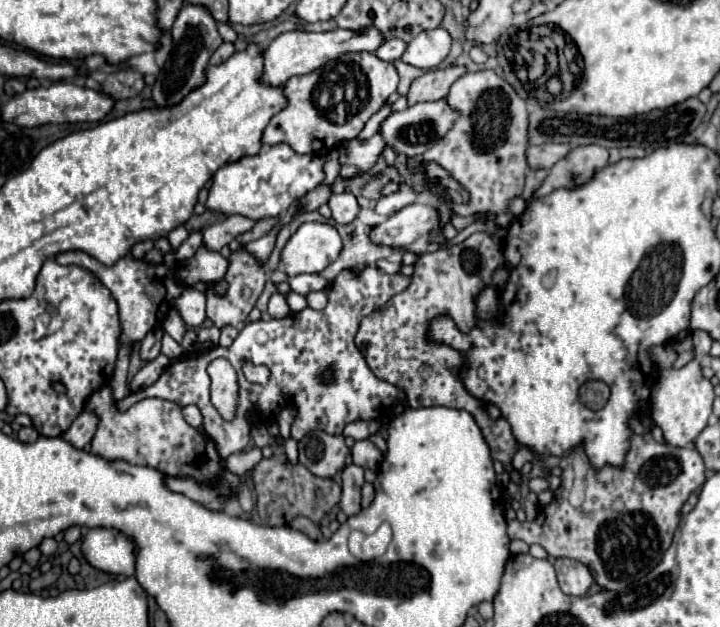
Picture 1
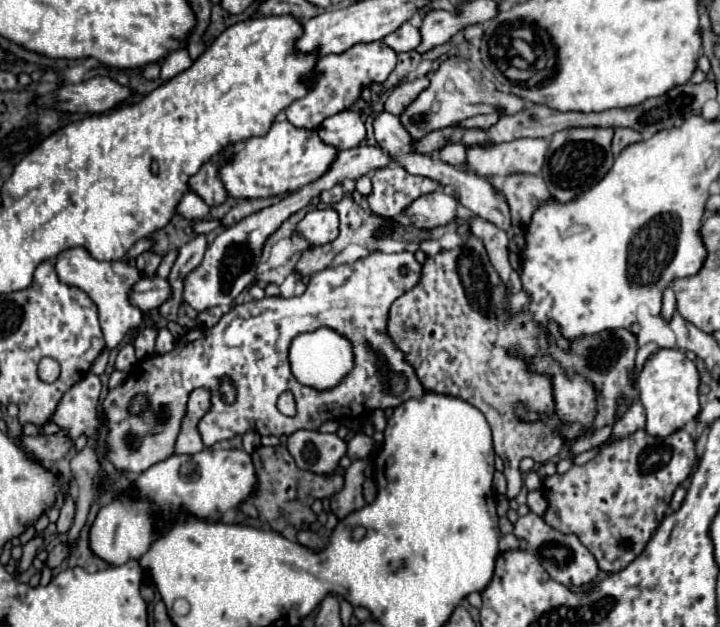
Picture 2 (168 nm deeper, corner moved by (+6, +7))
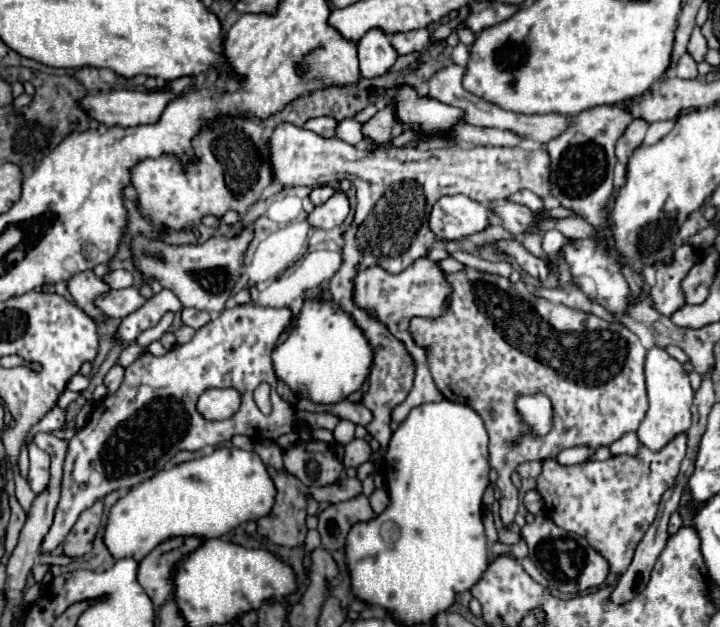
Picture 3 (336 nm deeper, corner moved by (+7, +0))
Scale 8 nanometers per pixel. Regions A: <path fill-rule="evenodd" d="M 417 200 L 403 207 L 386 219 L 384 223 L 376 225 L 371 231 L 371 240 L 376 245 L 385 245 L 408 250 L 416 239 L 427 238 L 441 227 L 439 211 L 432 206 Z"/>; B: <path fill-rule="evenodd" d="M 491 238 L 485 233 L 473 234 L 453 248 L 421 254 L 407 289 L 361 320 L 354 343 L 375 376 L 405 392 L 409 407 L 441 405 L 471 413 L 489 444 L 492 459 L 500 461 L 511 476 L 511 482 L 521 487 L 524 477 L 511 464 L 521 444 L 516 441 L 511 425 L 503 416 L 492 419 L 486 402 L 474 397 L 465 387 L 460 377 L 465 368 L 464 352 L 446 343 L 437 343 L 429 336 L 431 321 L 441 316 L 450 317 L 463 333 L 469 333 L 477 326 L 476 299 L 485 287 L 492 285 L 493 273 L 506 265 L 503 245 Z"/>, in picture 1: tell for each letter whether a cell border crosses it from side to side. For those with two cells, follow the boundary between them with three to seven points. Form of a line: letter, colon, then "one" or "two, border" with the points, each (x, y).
A: one
B: one

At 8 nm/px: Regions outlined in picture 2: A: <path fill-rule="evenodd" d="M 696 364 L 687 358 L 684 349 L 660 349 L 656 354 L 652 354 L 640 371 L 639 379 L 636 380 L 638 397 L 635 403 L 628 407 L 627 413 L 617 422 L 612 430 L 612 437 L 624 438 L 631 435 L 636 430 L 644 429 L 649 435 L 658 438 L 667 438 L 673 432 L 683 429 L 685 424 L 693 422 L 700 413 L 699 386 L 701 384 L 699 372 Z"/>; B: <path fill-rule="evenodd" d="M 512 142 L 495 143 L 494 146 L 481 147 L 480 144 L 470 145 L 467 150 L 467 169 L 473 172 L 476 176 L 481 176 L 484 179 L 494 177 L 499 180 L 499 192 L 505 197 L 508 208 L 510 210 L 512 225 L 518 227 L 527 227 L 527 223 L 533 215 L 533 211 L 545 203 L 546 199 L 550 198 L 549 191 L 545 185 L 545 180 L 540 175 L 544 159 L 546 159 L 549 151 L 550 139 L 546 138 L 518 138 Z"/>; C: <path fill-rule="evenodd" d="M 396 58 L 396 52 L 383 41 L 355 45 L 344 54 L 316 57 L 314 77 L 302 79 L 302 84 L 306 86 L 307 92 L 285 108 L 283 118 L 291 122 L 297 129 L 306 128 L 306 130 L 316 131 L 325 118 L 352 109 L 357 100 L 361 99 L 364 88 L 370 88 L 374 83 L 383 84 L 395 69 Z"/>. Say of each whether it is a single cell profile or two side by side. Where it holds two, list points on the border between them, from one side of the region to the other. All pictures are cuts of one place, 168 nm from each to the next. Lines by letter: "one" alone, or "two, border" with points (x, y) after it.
A: two, border (637, 399), (645, 412), (644, 428)
B: two, border (539, 173), (510, 173), (499, 180)
C: one

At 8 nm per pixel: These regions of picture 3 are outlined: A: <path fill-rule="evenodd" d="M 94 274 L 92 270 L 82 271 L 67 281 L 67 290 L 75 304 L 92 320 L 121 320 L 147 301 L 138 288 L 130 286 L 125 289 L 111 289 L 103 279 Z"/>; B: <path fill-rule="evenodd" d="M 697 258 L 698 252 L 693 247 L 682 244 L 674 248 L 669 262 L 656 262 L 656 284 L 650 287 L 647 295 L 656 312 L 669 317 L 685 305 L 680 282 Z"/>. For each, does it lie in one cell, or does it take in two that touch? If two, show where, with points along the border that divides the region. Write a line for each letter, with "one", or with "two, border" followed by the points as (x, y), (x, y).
A: two, border (110, 289), (102, 292), (93, 301), (95, 307), (104, 317)
B: one

